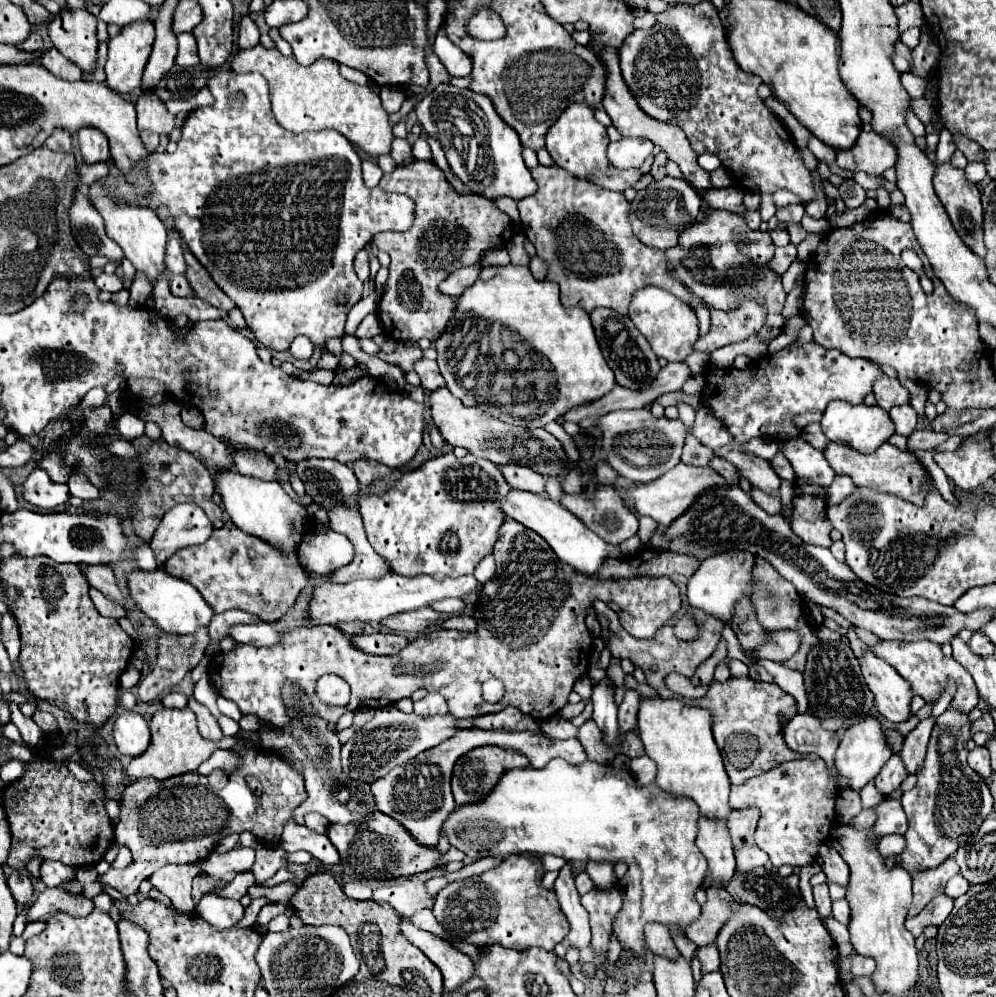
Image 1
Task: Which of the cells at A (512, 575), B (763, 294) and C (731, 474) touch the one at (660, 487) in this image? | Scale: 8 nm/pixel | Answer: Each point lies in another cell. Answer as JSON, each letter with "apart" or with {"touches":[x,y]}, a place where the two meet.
{"A":"apart","B":"apart","C":{"touches":[719,474]}}

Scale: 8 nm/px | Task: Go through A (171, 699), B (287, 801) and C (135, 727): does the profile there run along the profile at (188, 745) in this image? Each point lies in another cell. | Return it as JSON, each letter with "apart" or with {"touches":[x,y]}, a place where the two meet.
{"A":{"touches":[175,708]},"B":{"touches":[165,778]},"C":{"touches":[149,742]}}

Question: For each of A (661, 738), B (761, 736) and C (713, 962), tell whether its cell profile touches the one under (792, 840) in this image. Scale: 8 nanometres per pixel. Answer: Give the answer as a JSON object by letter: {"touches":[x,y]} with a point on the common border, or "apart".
{"A":{"touches":[728,798]},"B":{"touches":[768,770]},"C":"apart"}

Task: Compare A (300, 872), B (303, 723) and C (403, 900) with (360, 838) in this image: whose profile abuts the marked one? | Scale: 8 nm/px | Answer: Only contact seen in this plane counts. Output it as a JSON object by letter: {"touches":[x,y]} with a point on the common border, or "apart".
{"A":"apart","B":{"touches":[353,823]},"C":{"touches":[394,881]}}

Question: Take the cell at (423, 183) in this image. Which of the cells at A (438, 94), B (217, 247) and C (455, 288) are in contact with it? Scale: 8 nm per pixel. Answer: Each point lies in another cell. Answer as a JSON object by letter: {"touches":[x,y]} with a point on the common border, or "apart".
{"A":{"touches":[479,194]},"B":{"touches":[414,214]},"C":{"touches":[449,275]}}

